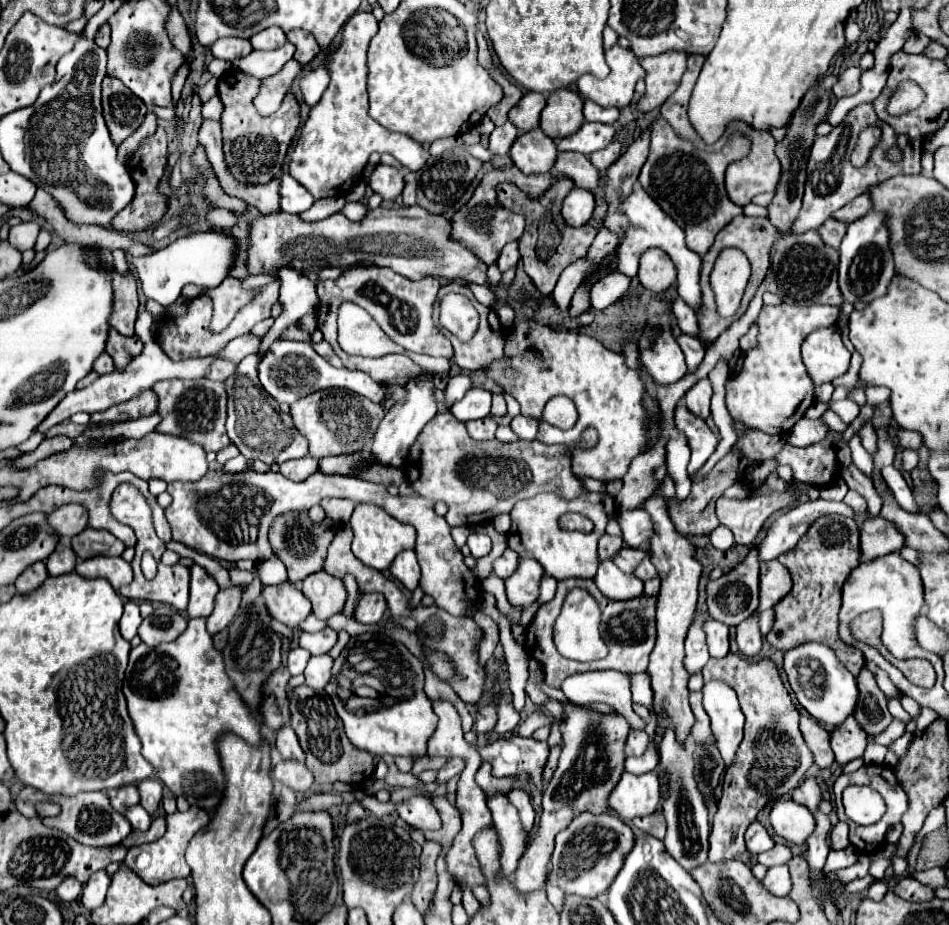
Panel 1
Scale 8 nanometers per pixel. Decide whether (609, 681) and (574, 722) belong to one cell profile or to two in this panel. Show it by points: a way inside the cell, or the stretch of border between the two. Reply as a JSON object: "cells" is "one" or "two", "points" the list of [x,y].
{"cells":"two","points":[[568,701],[572,705],[586,706]]}

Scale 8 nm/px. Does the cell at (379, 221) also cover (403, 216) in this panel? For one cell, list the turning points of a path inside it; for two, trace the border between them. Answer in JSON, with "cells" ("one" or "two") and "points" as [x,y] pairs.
{"cells":"one","points":[[393,218]]}

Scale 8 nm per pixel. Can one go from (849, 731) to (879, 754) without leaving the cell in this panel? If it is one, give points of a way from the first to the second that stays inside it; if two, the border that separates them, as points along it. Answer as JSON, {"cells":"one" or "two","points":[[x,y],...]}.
{"cells":"two","points":[[863,758],[869,739]]}

